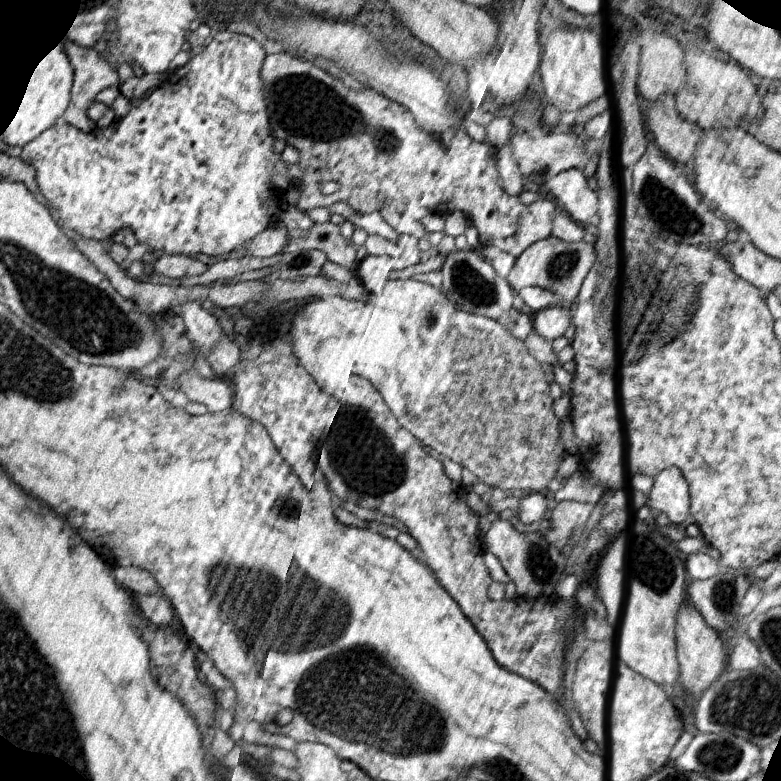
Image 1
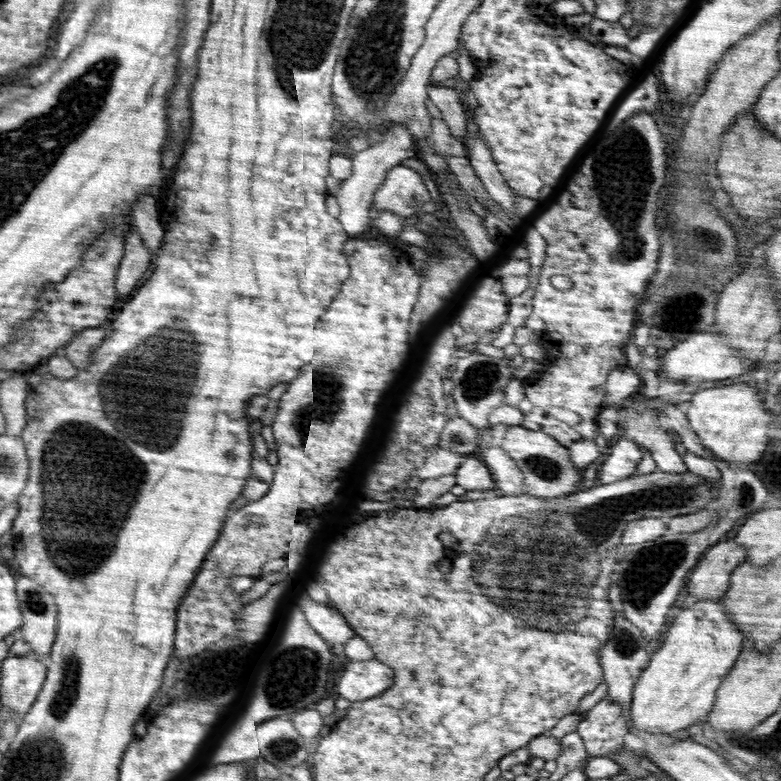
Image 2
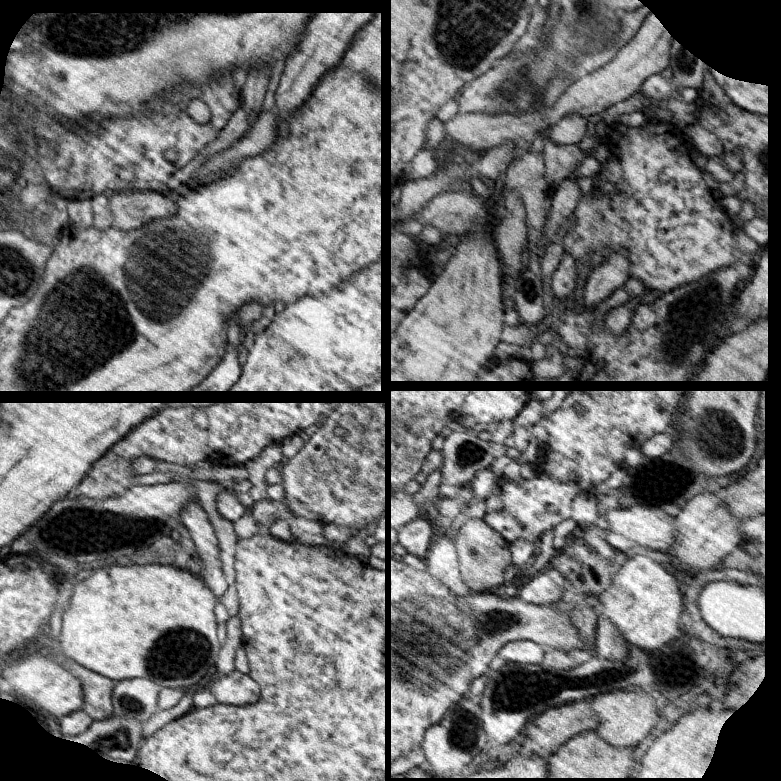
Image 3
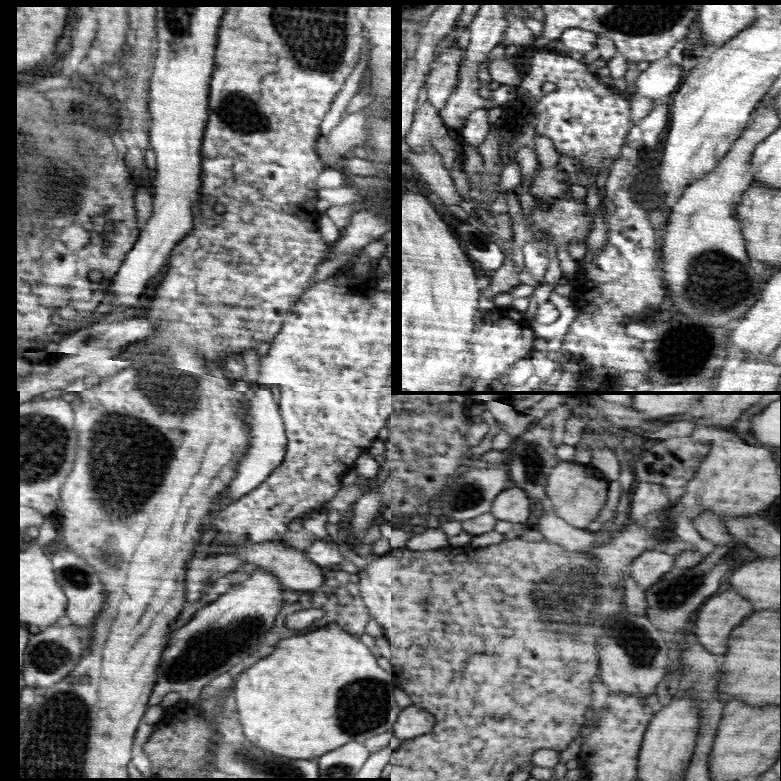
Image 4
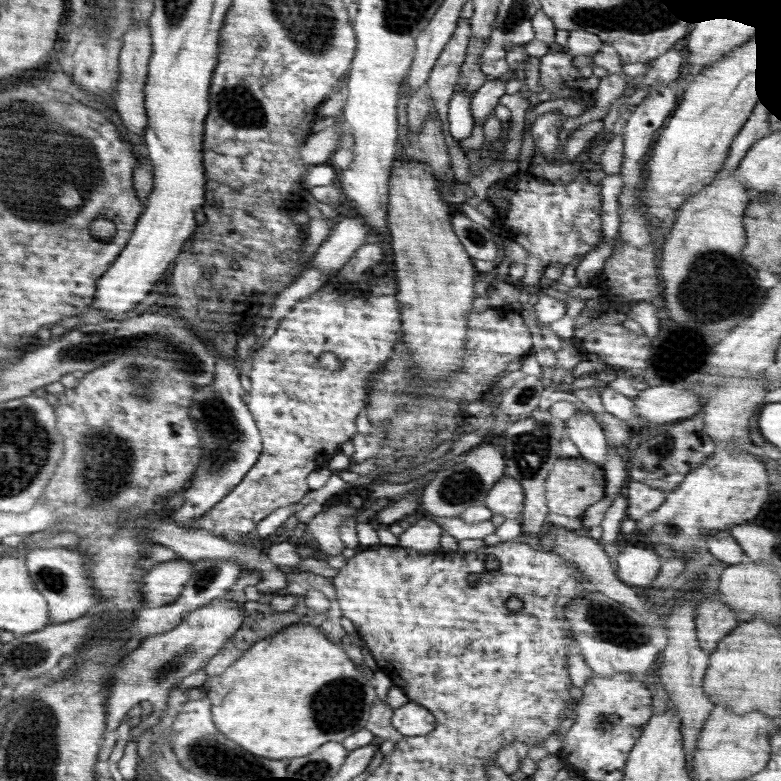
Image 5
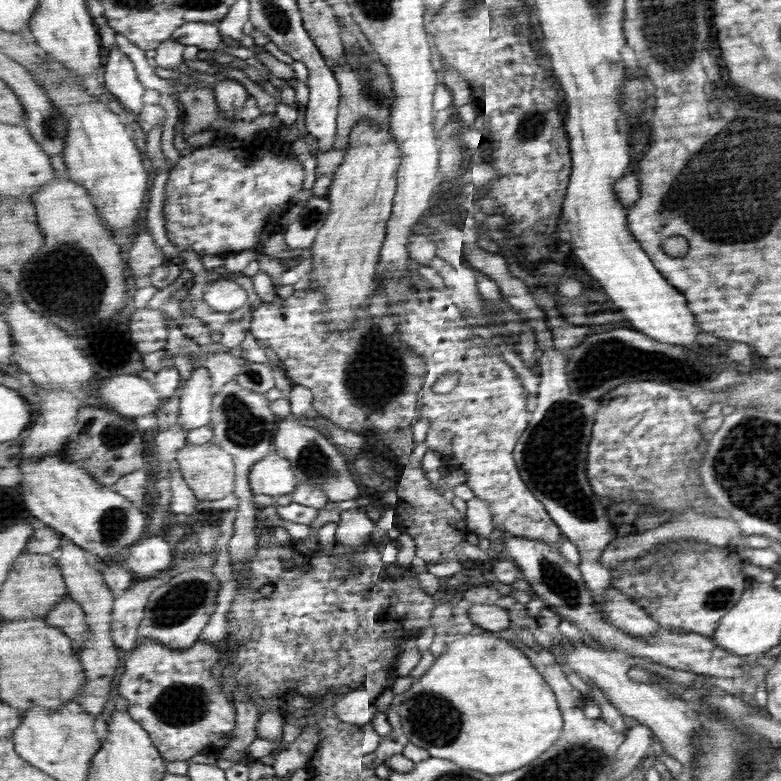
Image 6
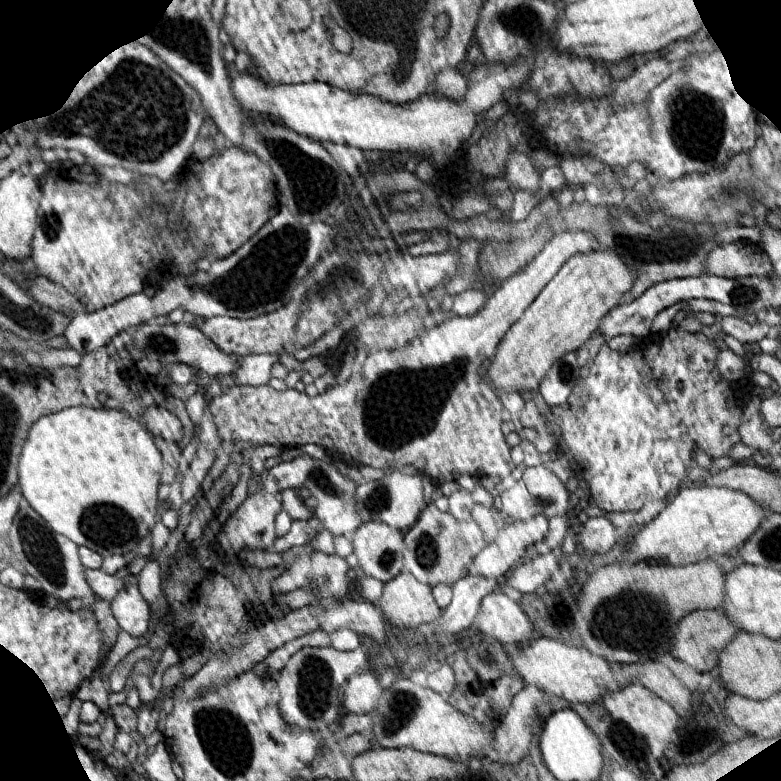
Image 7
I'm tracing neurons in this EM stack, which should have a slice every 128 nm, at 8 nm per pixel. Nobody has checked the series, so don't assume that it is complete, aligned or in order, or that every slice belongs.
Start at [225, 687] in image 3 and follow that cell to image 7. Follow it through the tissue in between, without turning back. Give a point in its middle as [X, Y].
[132, 613]

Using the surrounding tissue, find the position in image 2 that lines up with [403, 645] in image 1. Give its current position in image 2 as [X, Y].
[151, 507]

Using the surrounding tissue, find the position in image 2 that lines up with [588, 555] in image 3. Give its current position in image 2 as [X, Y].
[652, 419]

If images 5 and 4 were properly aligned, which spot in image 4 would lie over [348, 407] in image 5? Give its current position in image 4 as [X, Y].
[378, 405]

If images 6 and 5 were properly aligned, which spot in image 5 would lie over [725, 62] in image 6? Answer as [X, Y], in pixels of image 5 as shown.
[53, 46]

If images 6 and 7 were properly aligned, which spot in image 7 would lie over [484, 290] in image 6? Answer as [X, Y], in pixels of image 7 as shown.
[436, 246]

